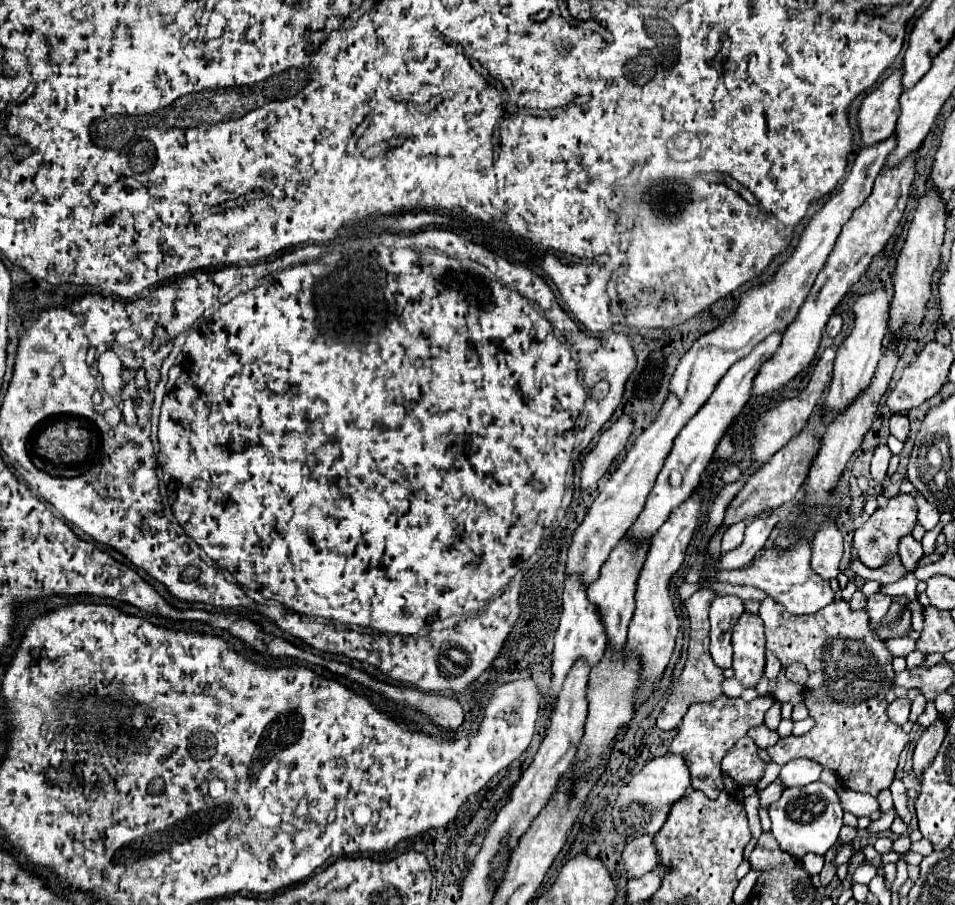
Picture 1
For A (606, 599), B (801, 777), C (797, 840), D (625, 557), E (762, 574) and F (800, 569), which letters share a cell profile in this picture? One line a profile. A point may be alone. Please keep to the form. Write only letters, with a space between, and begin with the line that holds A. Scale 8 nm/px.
A D
B
C
E F

